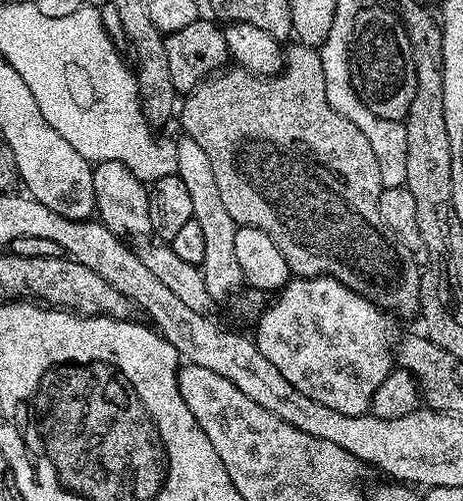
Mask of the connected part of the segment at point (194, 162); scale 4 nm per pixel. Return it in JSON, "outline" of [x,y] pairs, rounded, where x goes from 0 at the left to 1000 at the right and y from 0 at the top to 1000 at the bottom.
{"outline":[[[402,269],[382,281],[382,333],[378,345],[400,365],[417,403],[417,437],[434,445],[434,471],[443,475],[443,517],[436,525],[438,563],[451,573],[458,603],[473,603],[477,593],[490,593],[505,577],[523,579],[529,563],[521,549],[521,531],[512,525],[512,507],[503,503],[503,469],[512,455],[503,429],[486,415],[469,373],[469,357],[460,351],[460,333],[443,311],[443,301],[425,293],[425,285]]]}

